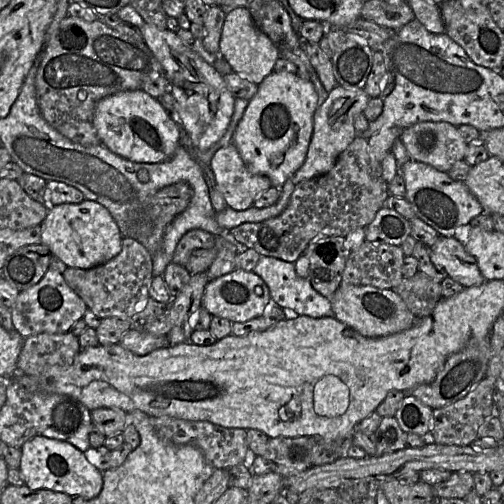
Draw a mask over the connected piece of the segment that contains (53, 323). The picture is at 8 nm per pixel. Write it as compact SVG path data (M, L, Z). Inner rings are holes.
M49 268L37 284L19 293L11 314L15 330L27 338L40 333L69 332L76 321L83 319L87 310L85 302L68 286L63 274Z

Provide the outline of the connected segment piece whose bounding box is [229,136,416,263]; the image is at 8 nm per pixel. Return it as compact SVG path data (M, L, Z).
M356 136L327 174L295 186L287 207L280 215L263 222L241 224L229 233L239 244L255 250L260 256L294 263L312 240L346 237L352 231L368 226L382 207L395 210L407 220L416 216L406 198L390 195L381 163L371 156L368 140Z

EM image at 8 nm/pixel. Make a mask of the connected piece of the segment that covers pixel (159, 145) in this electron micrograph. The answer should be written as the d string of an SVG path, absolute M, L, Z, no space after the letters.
M142 90L123 91L101 99L95 107L93 124L101 144L111 152L136 163L161 163L180 146L182 129L160 102Z

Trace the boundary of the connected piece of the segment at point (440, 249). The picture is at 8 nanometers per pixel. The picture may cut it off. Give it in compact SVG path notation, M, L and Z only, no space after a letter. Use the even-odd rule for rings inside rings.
M439 235L430 249L448 277L464 288L480 286L485 282L476 259L467 252L463 243L456 237Z

